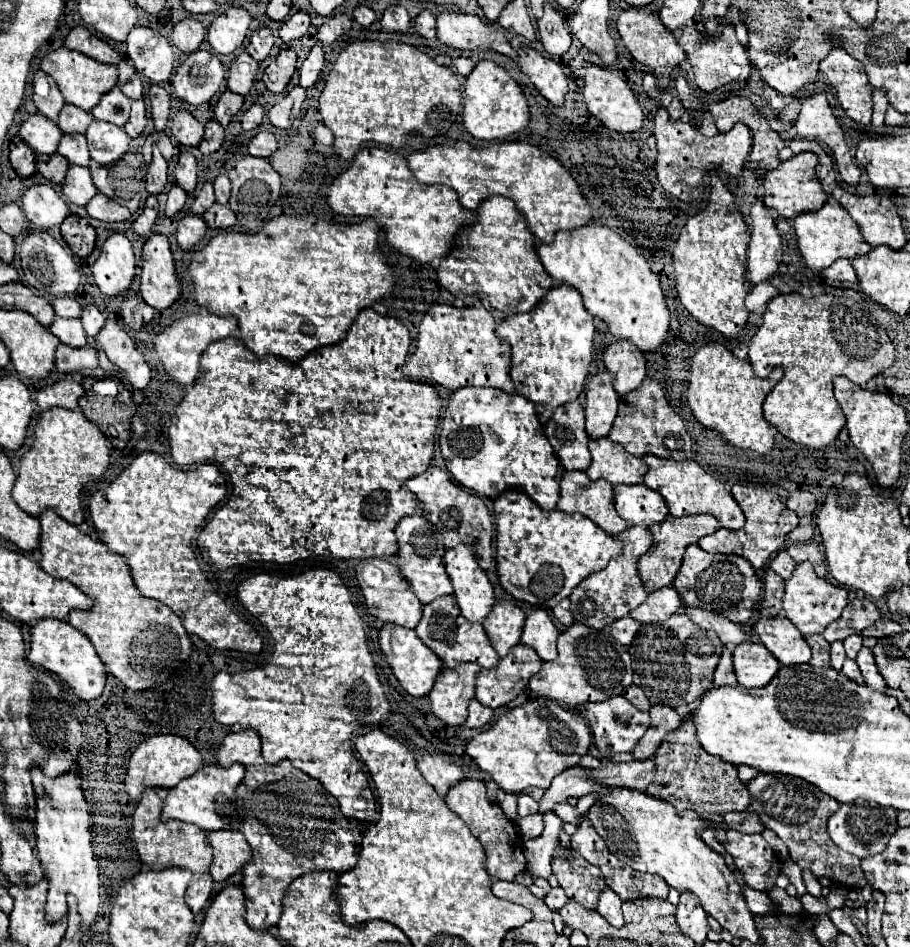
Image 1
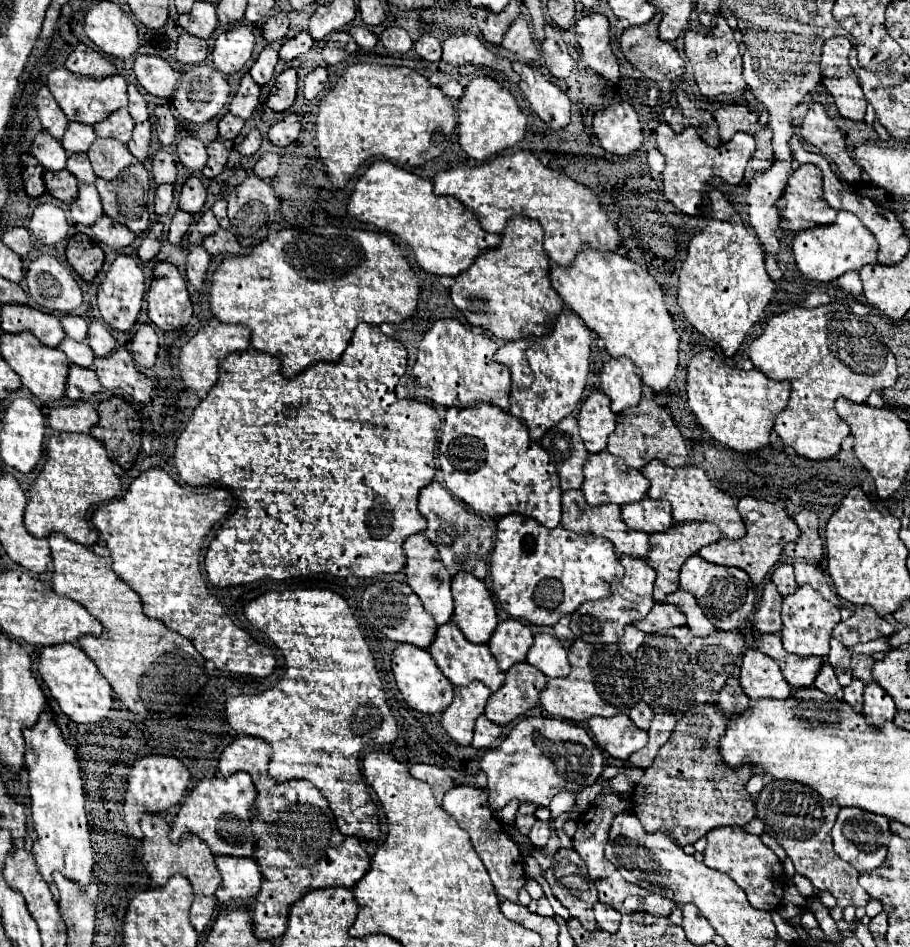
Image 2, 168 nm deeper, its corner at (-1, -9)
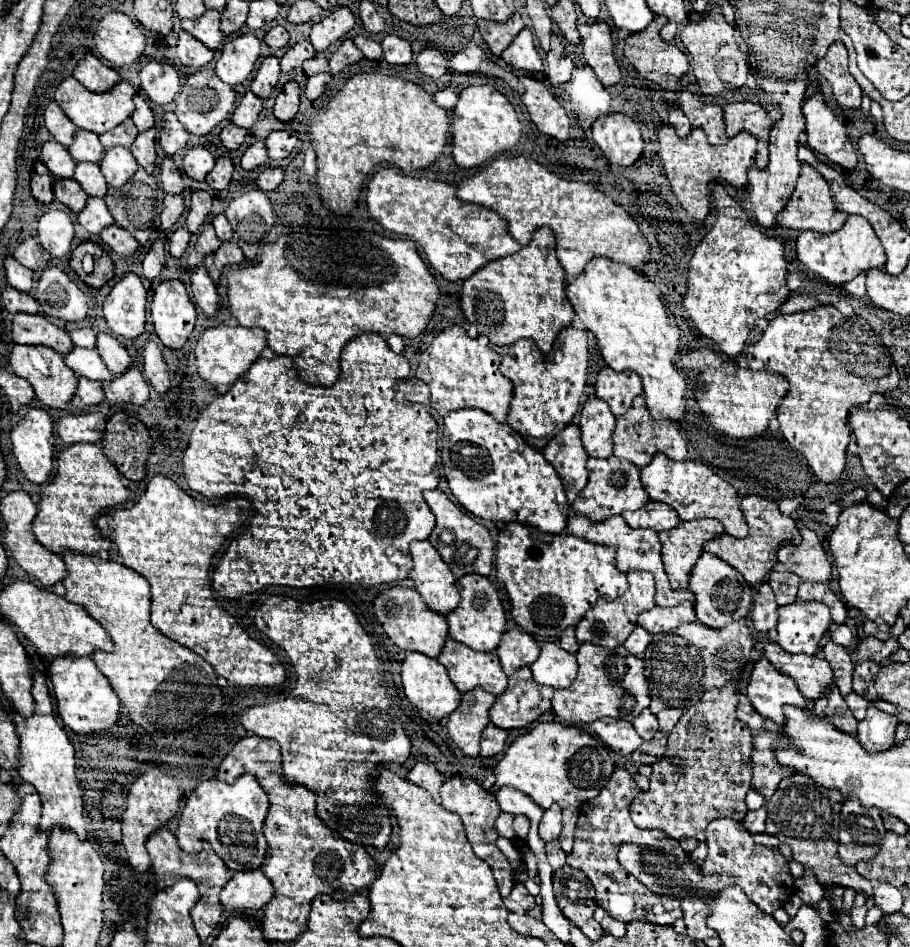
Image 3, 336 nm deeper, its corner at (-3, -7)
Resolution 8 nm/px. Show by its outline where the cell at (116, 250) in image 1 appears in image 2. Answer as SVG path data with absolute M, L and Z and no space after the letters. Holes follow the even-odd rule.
M119 253L105 275L105 281L101 283L101 287L97 291L97 303L99 303L99 311L101 311L103 321L109 323L113 329L129 331L135 325L137 315L141 311L143 293L145 293L145 277L143 277L139 263L135 263L133 257Z

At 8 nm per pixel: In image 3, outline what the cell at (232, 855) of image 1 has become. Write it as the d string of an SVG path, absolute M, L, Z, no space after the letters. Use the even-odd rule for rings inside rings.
M261 871L235 873L221 891L221 903L229 911L259 911L273 899L273 885Z

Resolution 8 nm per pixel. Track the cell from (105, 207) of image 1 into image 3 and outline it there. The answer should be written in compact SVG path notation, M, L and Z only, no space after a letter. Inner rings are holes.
M117 225L105 227L101 231L101 239L103 239L105 245L109 245L121 257L131 257L139 249L137 239L133 235L129 235L129 231L125 231L125 229L117 227Z

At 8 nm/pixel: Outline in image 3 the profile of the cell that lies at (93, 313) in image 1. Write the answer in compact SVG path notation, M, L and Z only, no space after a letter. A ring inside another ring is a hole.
M107 333L97 335L97 351L113 377L123 375L133 365L129 353L113 335L107 335Z

